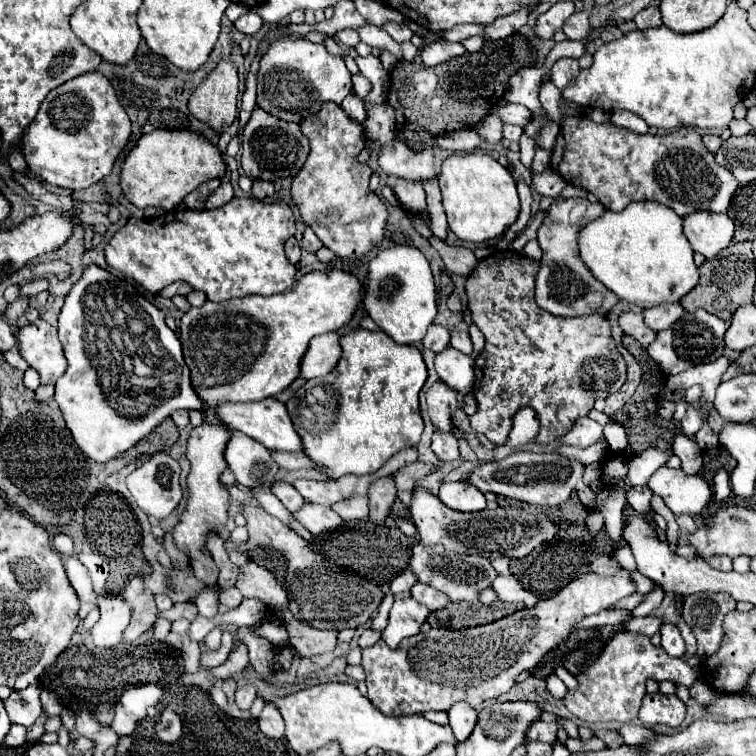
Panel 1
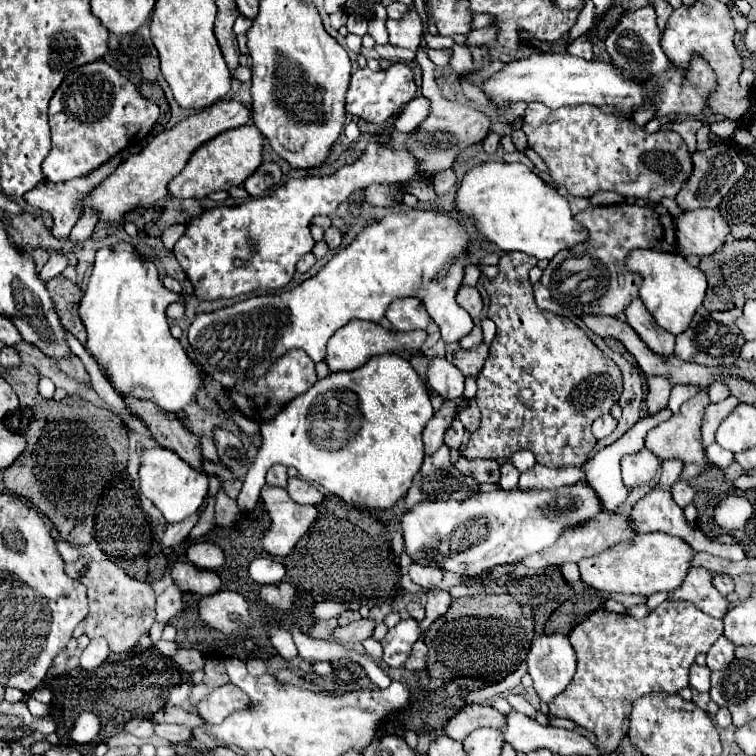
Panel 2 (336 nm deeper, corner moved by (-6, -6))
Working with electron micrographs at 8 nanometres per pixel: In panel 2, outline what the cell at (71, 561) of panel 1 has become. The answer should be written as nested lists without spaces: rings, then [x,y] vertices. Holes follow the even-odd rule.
[[[58,542],[58,552],[60,552],[60,556],[62,556],[62,560],[66,562],[66,564],[70,564],[70,562],[76,562],[78,560],[78,550],[72,546],[72,544],[68,544],[68,542]]]

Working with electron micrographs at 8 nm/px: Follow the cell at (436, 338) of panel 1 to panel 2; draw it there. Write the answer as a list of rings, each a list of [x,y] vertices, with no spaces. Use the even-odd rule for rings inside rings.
[[[352,320],[346,326],[342,326],[330,340],[328,340],[328,354],[326,354],[326,364],[330,372],[342,372],[342,370],[356,370],[360,368],[368,358],[376,354],[386,354],[386,352],[398,352],[398,350],[408,350],[416,352],[422,348],[426,342],[428,334],[426,330],[416,330],[416,332],[388,332],[376,322],[366,322],[366,320]]]

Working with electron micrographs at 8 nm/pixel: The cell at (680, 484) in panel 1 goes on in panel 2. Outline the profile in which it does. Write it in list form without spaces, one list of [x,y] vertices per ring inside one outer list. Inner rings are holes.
[[[646,448],[622,458],[622,478],[628,488],[652,486],[660,470],[660,460]]]

